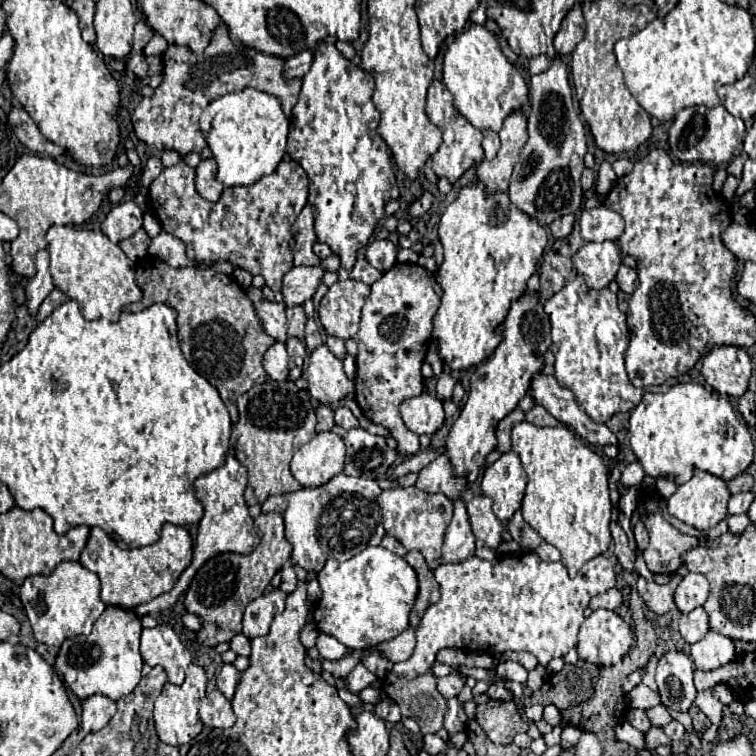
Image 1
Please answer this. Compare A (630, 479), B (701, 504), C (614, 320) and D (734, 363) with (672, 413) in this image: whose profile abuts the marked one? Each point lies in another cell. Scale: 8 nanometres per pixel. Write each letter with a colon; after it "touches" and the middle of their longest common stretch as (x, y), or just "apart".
A: touches (642, 467)
B: touches (704, 471)
C: touches (639, 401)
D: touches (718, 392)

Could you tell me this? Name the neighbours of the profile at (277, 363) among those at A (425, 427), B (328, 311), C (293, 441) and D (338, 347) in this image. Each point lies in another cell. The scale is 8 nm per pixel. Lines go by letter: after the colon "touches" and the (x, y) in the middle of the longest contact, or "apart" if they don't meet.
A: apart
B: apart
C: touches (276, 380)
D: apart

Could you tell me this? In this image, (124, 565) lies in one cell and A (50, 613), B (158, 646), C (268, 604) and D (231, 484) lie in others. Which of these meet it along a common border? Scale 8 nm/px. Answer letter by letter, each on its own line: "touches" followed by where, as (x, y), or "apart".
A: touches (98, 579)
B: apart
C: apart
D: touches (176, 580)

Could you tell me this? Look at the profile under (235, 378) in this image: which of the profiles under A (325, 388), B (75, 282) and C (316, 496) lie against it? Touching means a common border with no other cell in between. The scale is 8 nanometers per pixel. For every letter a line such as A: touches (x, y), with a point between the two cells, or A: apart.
A: apart
B: touches (136, 282)
C: apart

